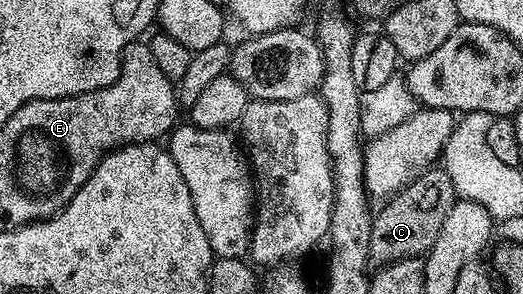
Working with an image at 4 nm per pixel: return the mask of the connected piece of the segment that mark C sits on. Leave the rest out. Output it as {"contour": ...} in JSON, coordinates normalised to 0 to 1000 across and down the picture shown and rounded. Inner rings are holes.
{"contour":[[[820,571],[797,592],[778,633],[748,663],[728,697],[736,701],[727,718],[717,718],[707,789],[706,881],[721,908],[732,912],[744,891],[816,867],[830,816],[837,816],[837,789],[845,789],[853,721],[860,721],[874,680],[868,626],[860,626],[860,599],[853,599],[847,571]]]}

